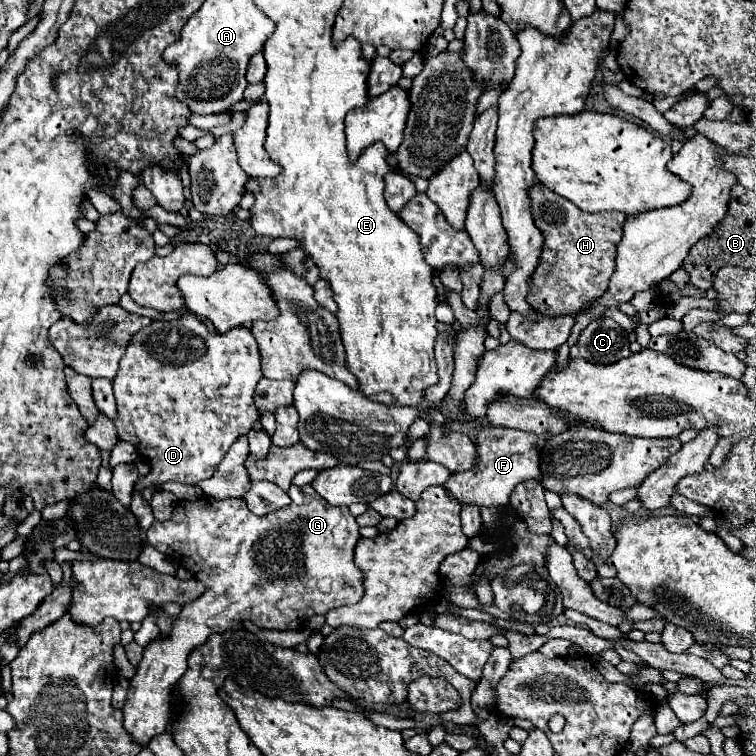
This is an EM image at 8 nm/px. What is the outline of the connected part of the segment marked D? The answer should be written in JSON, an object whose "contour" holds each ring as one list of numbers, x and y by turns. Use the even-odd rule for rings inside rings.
{"contour":[[184,313,174,321,152,321,152,325,134,333,112,383,118,407,114,419,118,439,132,443,152,465,150,473,138,481,140,487,144,489,146,485,166,481,194,485,202,479,210,479,232,443,240,435,246,435,260,419,254,403,254,389,260,379,258,345,254,335,244,327,216,333,208,331,194,313]]}

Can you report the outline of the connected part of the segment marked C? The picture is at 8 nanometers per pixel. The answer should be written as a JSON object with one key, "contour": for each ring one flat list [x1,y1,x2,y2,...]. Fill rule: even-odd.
{"contour":[[610,317,592,321,570,349,570,359,586,359,596,365,610,365,630,357,630,341,624,329]]}

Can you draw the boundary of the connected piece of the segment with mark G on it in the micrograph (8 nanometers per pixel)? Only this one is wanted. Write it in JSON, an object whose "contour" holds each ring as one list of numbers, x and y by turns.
{"contour":[[292,485,290,487,290,499,292,499,292,503,288,507,284,507,284,509,280,509,276,513,258,517,258,515,254,515,254,513,248,511,244,499,224,499,224,501,218,501,218,499,212,499,212,497,200,497,196,501,188,501,188,519,182,519,182,513,174,513,172,519,168,519,168,521,154,521,154,525,146,531,148,533,148,543,154,549,158,549,160,553,168,555,172,561,176,561,178,565,182,565,184,569,188,569,198,581,204,581,204,585,208,585,208,589,204,591,204,597,198,597,196,601,192,601,192,605,184,605,182,607,182,613,176,617,176,621,174,621,172,631,170,631,168,637,158,637,156,641,152,641,144,649,144,659,136,667,136,675,130,681,128,697,126,697,126,703,124,703,124,709,122,709,124,711,124,729,126,729,126,733,138,745,146,747,148,745,148,739,152,739,152,737,156,737,156,735,160,735,160,733,164,733,168,729,168,721,170,721,170,703,168,701,170,701,170,695,172,695,172,687,186,673,188,653,194,647,202,645,212,633,222,633,222,631,228,631,228,629,242,629,242,621,244,619,252,621,260,629,280,629,280,631,302,629,312,615,326,615,330,609,336,609,336,607,342,607,342,605,354,605,364,595,364,585,362,585,362,579,364,577,362,577,362,571,354,563,354,545,360,539,360,533,358,533,360,527,358,527,354,515,346,507,332,507,332,505,328,505,328,501,324,501,322,497,316,495,316,491,312,489,312,485,304,485,304,487]]}

